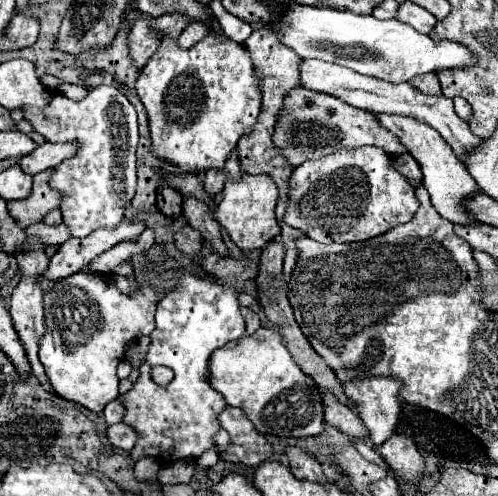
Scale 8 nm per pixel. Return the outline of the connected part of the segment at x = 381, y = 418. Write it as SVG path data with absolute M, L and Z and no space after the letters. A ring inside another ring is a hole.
M364 377L364 379L352 379L344 385L346 395L356 403L358 407L358 415L362 417L364 425L370 431L370 441L374 447L382 445L394 431L396 423L398 423L398 415L400 415L400 387L404 383L396 381L394 377Z

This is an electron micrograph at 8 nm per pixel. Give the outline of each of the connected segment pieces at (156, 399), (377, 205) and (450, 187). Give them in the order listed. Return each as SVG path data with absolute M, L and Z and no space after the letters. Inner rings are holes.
M182 271L176 287L158 301L156 329L150 333L150 347L140 365L140 379L122 399L126 405L122 421L132 425L140 435L130 451L134 461L152 455L166 465L186 457L200 457L206 449L214 447L212 437L220 429L216 417L226 407L226 401L222 393L214 391L210 385L210 355L228 341L242 337L246 331L238 295L234 287L226 287L218 279ZM156 365L174 371L170 385L158 387L150 379L150 369Z
M354 147L346 151L336 151L334 155L324 155L322 159L312 159L296 167L290 177L290 205L284 215L284 223L300 229L306 237L320 243L346 243L346 241L366 241L370 237L382 235L398 223L406 223L418 211L418 199L410 181L400 175L390 163L390 157L380 147Z
M378 115L378 119L380 119L380 123L386 129L390 129L390 131L394 131L394 135L398 135L398 139L408 147L410 155L418 161L418 165L420 165L420 169L424 173L424 181L422 183L428 189L432 205L438 211L438 215L442 219L448 219L454 225L474 225L476 219L466 209L466 203L476 193L480 193L480 187L476 185L472 175L466 171L466 167L460 163L460 159L454 155L452 147L442 139L442 135L434 127L430 127L426 123L420 123L420 121L412 119L412 117Z

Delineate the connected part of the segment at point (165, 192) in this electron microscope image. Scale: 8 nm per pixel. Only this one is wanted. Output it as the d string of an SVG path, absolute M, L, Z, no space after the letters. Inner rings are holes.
M162 183L162 187L158 189L158 199L156 199L158 209L168 215L180 215L180 205L182 205L182 195L178 195L178 191L174 191L172 187L166 187L166 183Z

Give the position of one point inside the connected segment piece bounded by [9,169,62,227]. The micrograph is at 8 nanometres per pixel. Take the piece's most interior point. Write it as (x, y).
(43, 199)

